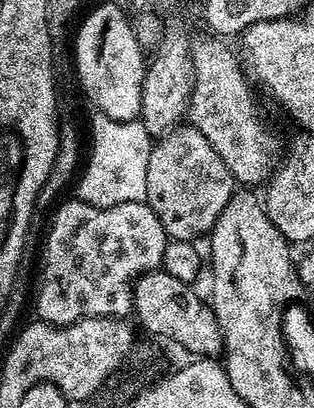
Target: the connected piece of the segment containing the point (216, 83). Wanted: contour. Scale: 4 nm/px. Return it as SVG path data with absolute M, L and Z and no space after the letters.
M208 37L192 44L193 91L189 94L187 108L188 126L199 129L207 137L211 149L223 157L223 165L238 184L256 188L264 184L275 170L279 159L277 139L261 124L257 105L253 101L250 80L246 77L238 56L228 47L228 42L217 37Z

